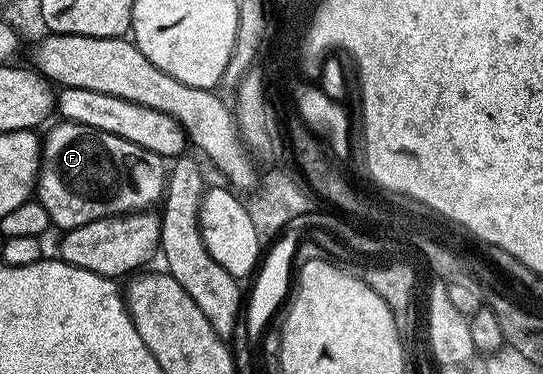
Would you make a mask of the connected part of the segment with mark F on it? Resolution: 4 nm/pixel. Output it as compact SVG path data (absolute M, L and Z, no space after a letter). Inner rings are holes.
M58 121L44 135L36 198L48 209L51 224L67 232L73 227L88 225L94 219L142 213L138 211L163 198L167 176L168 167L162 156L140 149L140 145L132 145L132 141L124 141L112 133Z

